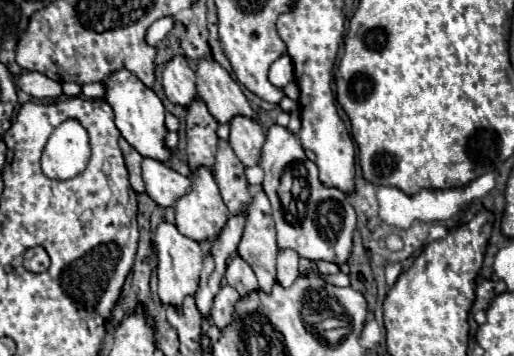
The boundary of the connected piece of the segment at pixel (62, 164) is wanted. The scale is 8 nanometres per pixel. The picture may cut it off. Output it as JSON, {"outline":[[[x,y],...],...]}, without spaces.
{"outline":[[[78,119],[62,121],[42,151],[42,171],[50,179],[70,179],[86,169],[90,161],[88,133]]]}

